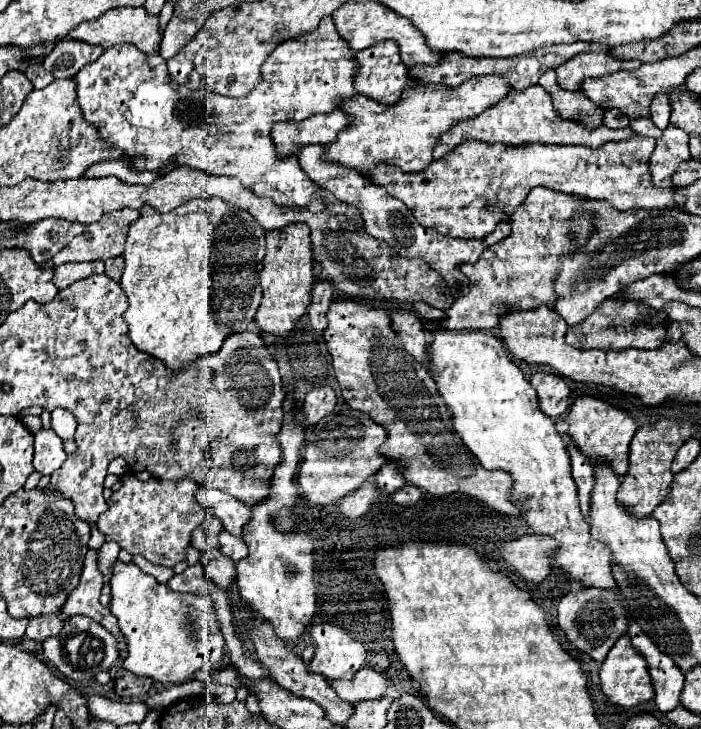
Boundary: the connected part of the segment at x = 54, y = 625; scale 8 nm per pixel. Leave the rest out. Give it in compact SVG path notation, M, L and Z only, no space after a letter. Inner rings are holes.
M62 609L56 611L56 615L38 615L36 619L28 621L26 637L34 639L34 641L44 641L46 637L58 635L62 629L62 623L64 623Z

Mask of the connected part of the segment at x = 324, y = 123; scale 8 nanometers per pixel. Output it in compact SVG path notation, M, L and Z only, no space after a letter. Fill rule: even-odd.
M336 109L326 115L312 115L304 121L282 121L272 127L272 141L280 155L296 155L298 145L322 143L328 145L336 139L344 127L348 127L350 117Z

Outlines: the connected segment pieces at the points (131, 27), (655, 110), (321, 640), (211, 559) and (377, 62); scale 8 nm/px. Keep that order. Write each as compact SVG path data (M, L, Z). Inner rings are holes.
M144 7L112 9L96 21L80 23L76 29L70 31L68 37L70 39L80 39L80 41L86 41L86 43L94 43L94 45L100 45L104 49L110 49L112 45L118 45L118 43L132 43L140 51L144 51L144 55L154 55L154 53L158 53L158 47L160 47L160 41L162 41L160 15L148 15L148 11L144 11Z
M664 91L656 95L656 99L650 105L650 117L654 125L658 125L660 129L664 129L670 123L670 95L672 91Z
M312 623L310 637L316 643L316 653L310 661L310 671L326 679L352 679L366 665L366 647L348 637L348 633L330 623Z
M210 549L210 551L202 551L202 565L206 571L206 577L218 585L220 589L228 589L234 581L236 569L234 569L234 561L228 559L226 555L222 555L220 549Z
M390 39L354 53L360 71L354 87L358 93L378 97L378 103L396 103L408 83L408 67L404 67L396 43Z

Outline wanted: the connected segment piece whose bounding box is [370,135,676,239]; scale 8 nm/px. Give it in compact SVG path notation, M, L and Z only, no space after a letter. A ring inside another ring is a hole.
M642 135L620 141L620 155L616 141L598 149L542 143L510 147L466 141L448 157L432 161L426 171L404 173L398 167L380 165L370 179L374 177L376 185L404 201L422 227L460 239L484 239L500 223L500 217L510 217L536 185L586 199L610 201L618 211L676 209L672 203L672 191L676 189L660 189L652 183L649 159L655 146L655 139Z

